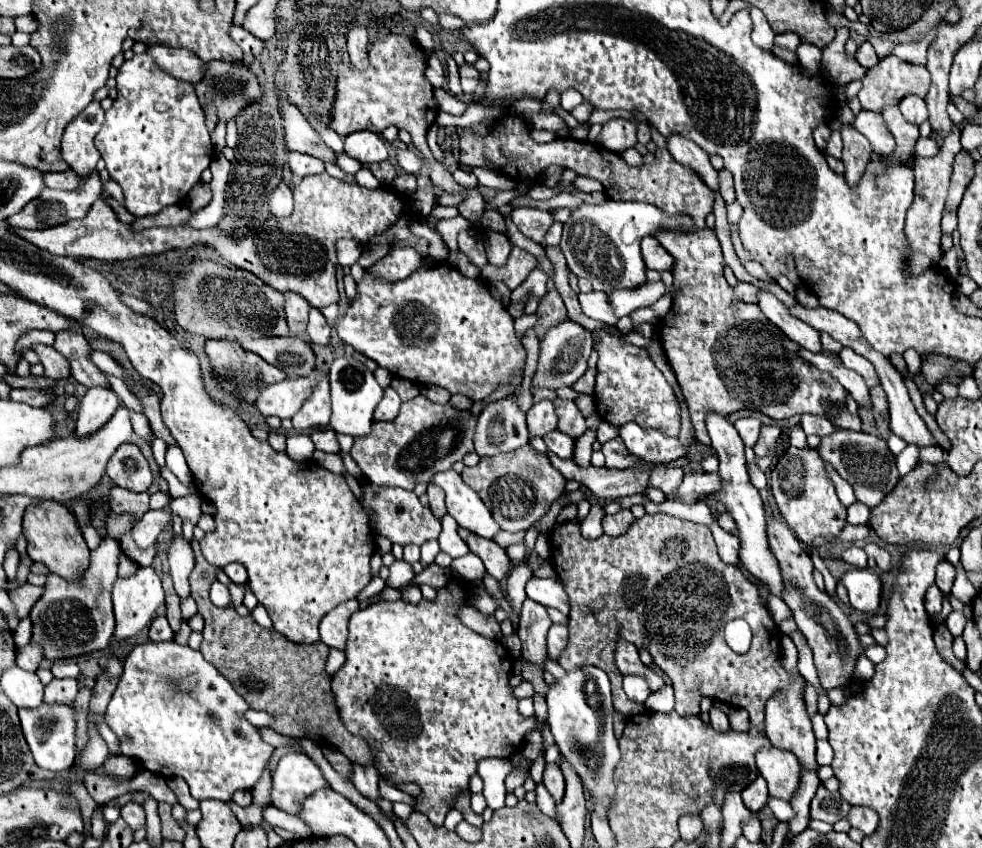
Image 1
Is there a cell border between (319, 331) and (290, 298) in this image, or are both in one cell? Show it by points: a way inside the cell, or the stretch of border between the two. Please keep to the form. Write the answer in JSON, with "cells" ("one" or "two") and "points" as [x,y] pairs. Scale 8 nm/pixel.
{"cells":"two","points":[[306,337],[309,311],[312,308]]}

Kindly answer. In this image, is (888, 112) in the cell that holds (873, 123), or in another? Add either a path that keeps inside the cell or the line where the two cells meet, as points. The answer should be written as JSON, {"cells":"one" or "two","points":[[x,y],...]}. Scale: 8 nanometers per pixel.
{"cells":"two","points":[[882,113],[884,122],[887,124],[888,130],[891,131],[891,133],[893,134],[893,137],[895,138],[896,142],[896,158],[884,158]]}

